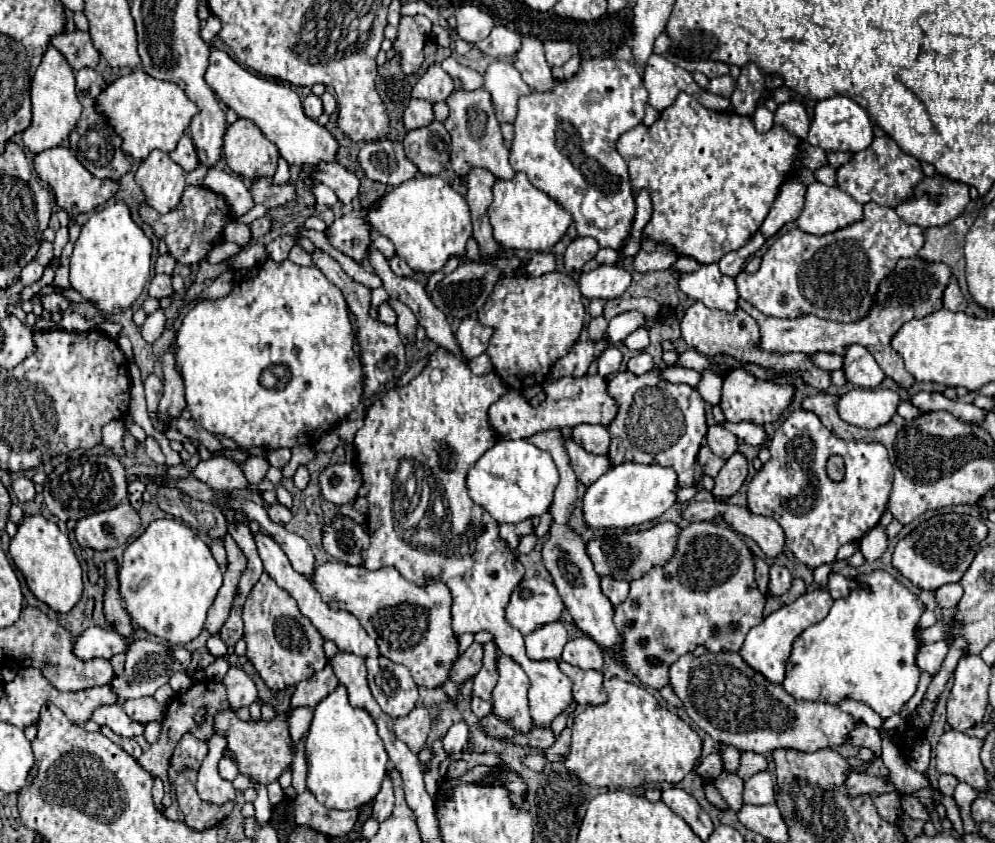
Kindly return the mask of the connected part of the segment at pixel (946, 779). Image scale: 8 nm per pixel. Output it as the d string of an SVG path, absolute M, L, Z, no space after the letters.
M941 775L941 777L939 777L939 791L945 793L945 795L953 795L957 783L959 783L959 781L957 781L953 775Z

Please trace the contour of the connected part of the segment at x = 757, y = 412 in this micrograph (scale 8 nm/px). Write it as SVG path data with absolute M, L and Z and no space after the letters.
M735 369L729 371L725 381L723 381L723 397L721 397L721 409L727 421L741 423L741 421L751 421L755 425L771 423L777 421L783 409L791 403L793 397L793 387L791 385L775 385L769 381L759 381L745 369Z

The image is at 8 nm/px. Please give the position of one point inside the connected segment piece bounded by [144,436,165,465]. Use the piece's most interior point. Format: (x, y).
(153, 450)

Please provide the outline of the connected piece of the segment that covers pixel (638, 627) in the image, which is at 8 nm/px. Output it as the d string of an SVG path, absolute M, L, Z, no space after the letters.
M709 521L689 523L677 537L673 559L661 567L649 569L641 579L631 581L629 597L613 607L613 623L621 635L621 643L613 647L615 659L647 687L663 689L669 683L669 663L691 653L697 645L707 647L709 653L739 653L747 631L765 619L765 597L759 593L753 573L753 551L729 525L715 525Z

